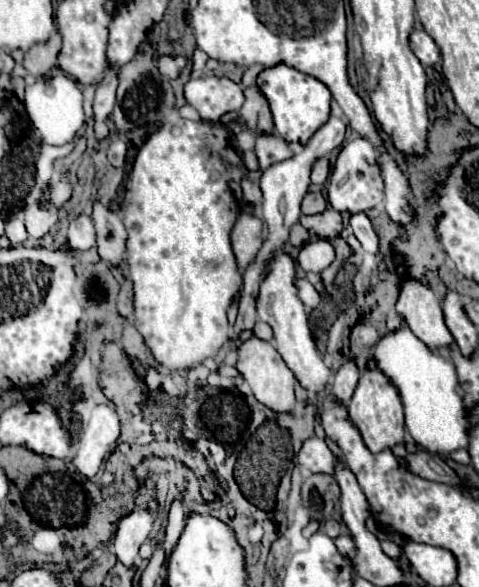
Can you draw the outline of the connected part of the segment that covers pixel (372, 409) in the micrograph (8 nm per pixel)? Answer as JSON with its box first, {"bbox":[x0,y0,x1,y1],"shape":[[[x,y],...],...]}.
{"bbox":[347,368,405,452],"shape":[[[379,368],[363,372],[347,410],[349,410],[351,422],[359,428],[363,442],[371,452],[381,452],[385,448],[393,448],[395,444],[403,442],[403,436],[405,436],[403,402],[395,384]]]}

